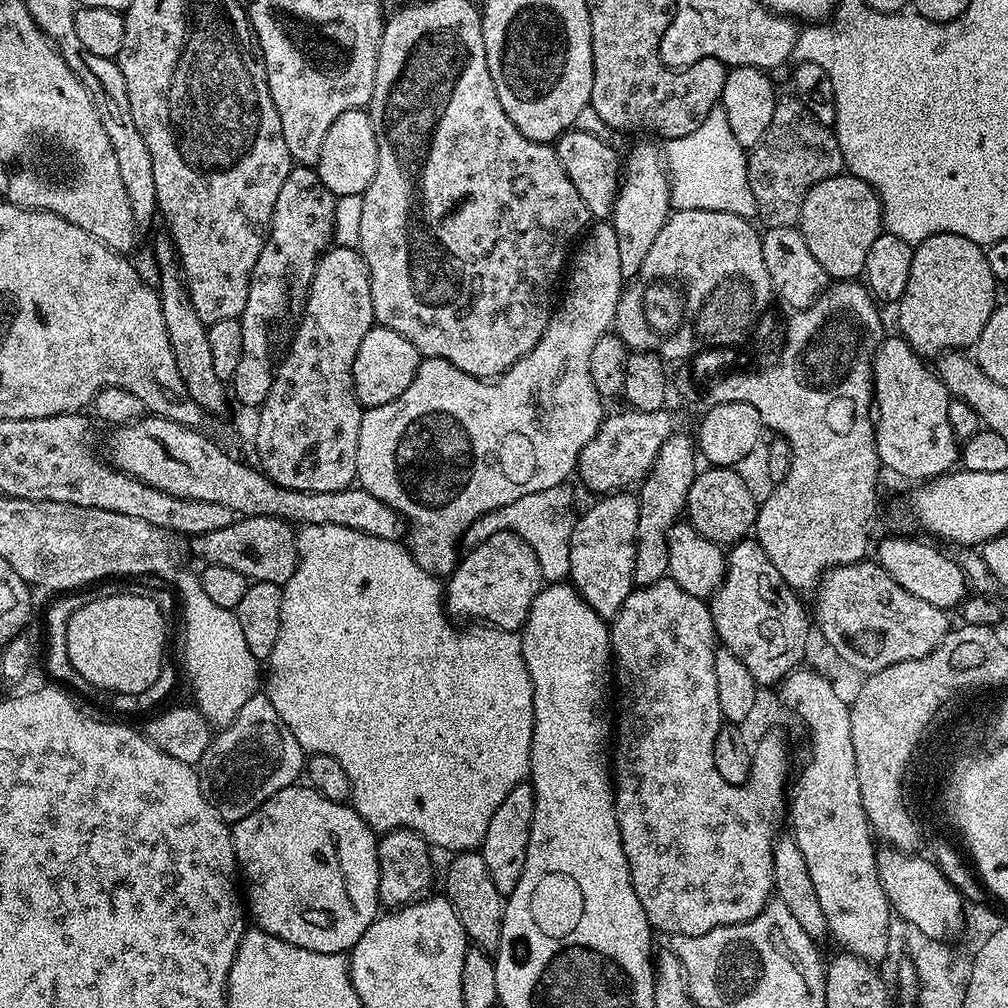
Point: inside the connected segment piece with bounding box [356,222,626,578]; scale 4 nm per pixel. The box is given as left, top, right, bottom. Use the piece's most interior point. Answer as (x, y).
(451, 447)

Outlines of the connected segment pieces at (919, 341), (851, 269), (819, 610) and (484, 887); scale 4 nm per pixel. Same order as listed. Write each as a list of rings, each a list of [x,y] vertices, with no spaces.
[[[939,232],[915,245],[910,262],[910,279],[906,281],[906,294],[898,301],[900,308],[899,335],[909,344],[921,358],[939,357],[945,352],[968,350],[976,345],[982,330],[986,330],[986,322],[990,322],[990,314],[998,306],[996,300],[998,281],[990,274],[990,266],[986,262],[984,248],[970,242],[970,238],[962,238],[958,234]]]
[[[849,172],[818,182],[802,202],[798,225],[810,254],[831,279],[857,279],[864,271],[867,251],[883,231],[883,208],[875,190]]]
[[[865,558],[858,564],[847,564],[846,566],[838,566],[826,573],[821,580],[816,595],[816,612],[814,608],[814,622],[816,627],[829,639],[829,643],[834,646],[837,657],[841,661],[844,660],[856,672],[864,672],[863,674],[871,674],[878,670],[886,670],[888,666],[894,666],[898,662],[910,662],[914,658],[926,658],[926,654],[930,654],[942,642],[942,638],[950,630],[948,624],[949,613],[945,609],[938,606],[930,606],[930,602],[922,602],[922,598],[914,598],[914,594],[910,594],[910,590],[904,590],[902,586],[898,586],[898,582],[894,582],[894,578],[890,578],[890,574],[886,574],[886,570],[880,563],[873,562],[871,559]]]
[[[479,851],[457,852],[449,860],[452,861],[449,862],[448,873],[444,876],[443,895],[447,896],[453,910],[458,914],[469,941],[477,948],[495,950],[502,938],[505,893],[494,886],[494,878],[490,878],[490,870],[486,870],[486,862]]]

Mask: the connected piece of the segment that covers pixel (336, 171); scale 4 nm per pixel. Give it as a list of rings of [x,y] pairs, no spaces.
[[[363,108],[346,110],[326,130],[326,138],[320,147],[320,160],[314,165],[318,178],[330,190],[332,195],[363,196],[374,178],[378,166],[378,142],[374,138],[374,126]]]

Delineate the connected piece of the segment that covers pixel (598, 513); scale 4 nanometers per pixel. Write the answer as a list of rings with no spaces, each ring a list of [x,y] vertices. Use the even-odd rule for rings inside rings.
[[[617,490],[599,497],[597,504],[592,504],[584,512],[584,517],[577,519],[572,525],[570,534],[570,583],[580,597],[583,598],[598,615],[615,618],[622,602],[633,590],[634,558],[636,557],[636,535],[638,534],[638,518],[640,517],[640,501],[631,491]]]

